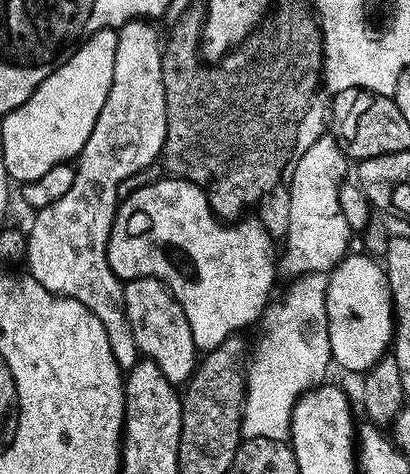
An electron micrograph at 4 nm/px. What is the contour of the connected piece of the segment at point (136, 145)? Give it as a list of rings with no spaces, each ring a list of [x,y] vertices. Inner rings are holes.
[[[134,19],[117,29],[115,47],[115,75],[111,79],[111,91],[107,91],[107,103],[95,119],[95,127],[83,147],[80,157],[75,161],[75,183],[60,199],[55,199],[47,207],[36,210],[33,226],[27,229],[27,272],[47,291],[58,293],[61,297],[70,297],[83,307],[87,307],[103,323],[107,339],[111,342],[111,351],[123,371],[135,367],[139,360],[135,337],[131,335],[131,323],[127,323],[125,314],[125,290],[123,282],[111,271],[107,263],[107,239],[111,235],[113,217],[117,214],[119,190],[123,179],[136,173],[144,173],[161,156],[167,135],[167,99],[163,91],[163,67],[161,50],[163,37],[157,34],[156,24],[145,19]]]

